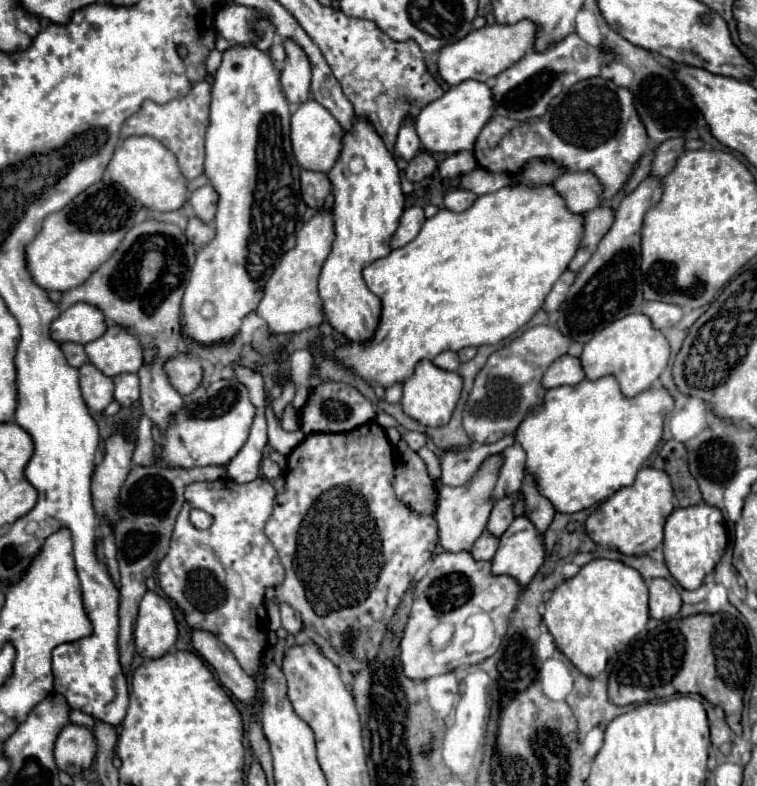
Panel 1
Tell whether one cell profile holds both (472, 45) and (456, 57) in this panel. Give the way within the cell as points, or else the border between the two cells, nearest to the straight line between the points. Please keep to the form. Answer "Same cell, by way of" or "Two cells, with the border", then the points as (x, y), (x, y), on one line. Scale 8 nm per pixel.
Same cell, by way of (462, 51)

